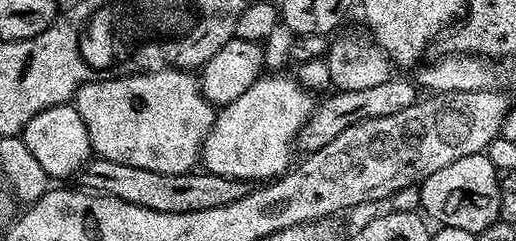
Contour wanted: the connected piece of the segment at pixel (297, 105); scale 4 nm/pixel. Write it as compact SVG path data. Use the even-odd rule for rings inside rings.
M263 74L236 102L215 115L212 130L202 144L200 164L205 171L224 178L269 182L291 167L290 144L292 148L299 130L314 112L316 100L293 75L282 75Z

